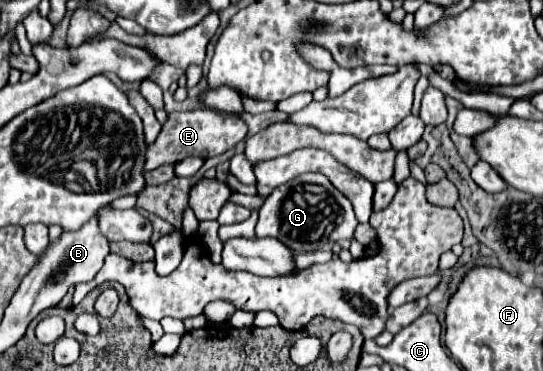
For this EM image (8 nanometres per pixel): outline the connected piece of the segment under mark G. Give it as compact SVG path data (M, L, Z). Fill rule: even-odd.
M303 173L291 183L277 187L261 205L255 227L257 237L275 237L293 251L317 251L325 243L351 239L357 219L351 203L321 173Z

